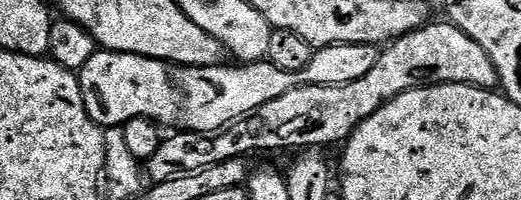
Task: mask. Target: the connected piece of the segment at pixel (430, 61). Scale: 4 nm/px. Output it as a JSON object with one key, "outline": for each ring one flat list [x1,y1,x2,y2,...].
{"outline":[[448,20,436,22,430,21,419,30,413,30,402,38,396,39,392,44,386,45,378,55,375,68,367,72,367,76,359,76,351,84,342,86,296,86,291,92,263,104,255,113,248,118,217,131,216,134,194,134,192,132,177,132,174,138,166,137,162,141,158,151,147,161,147,174,153,177,154,183,166,182,172,178,178,178,183,173,202,170,208,166,219,164,223,160,232,158,245,158,256,150,289,150,292,146,305,146,301,148,321,148,317,146,329,146,332,142,344,143,363,120,367,120,379,107,385,106,393,98,397,98,408,90,417,90,421,86,439,86,446,82,451,84,463,84,464,86,478,86,481,90,497,90,497,69,495,64,467,36,462,30,454,26]]}

